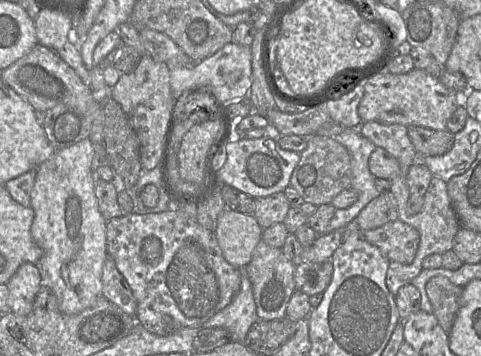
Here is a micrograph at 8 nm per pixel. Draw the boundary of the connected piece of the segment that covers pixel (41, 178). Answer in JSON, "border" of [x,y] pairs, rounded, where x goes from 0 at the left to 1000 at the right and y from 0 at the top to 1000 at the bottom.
{"border":[[[185,388],[158,404],[116,421],[114,430],[77,469],[64,537],[62,581],[71,593],[64,660],[87,699],[89,719],[77,744],[87,775],[87,803],[102,806],[114,826],[123,868],[139,885],[162,882],[191,860],[212,829],[212,761],[222,711],[220,629],[204,584],[195,534],[189,455],[195,410]]]}

